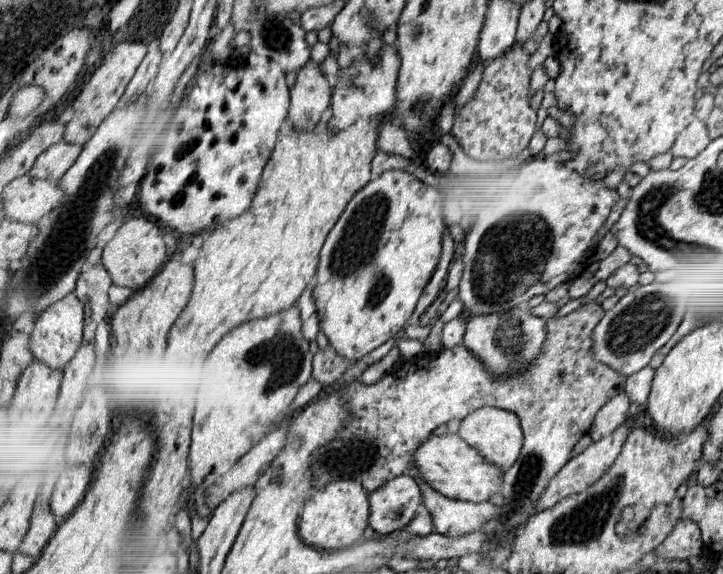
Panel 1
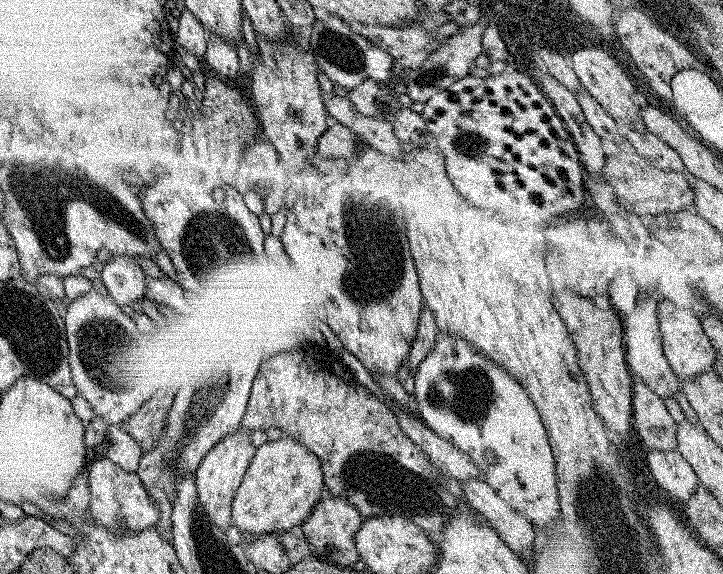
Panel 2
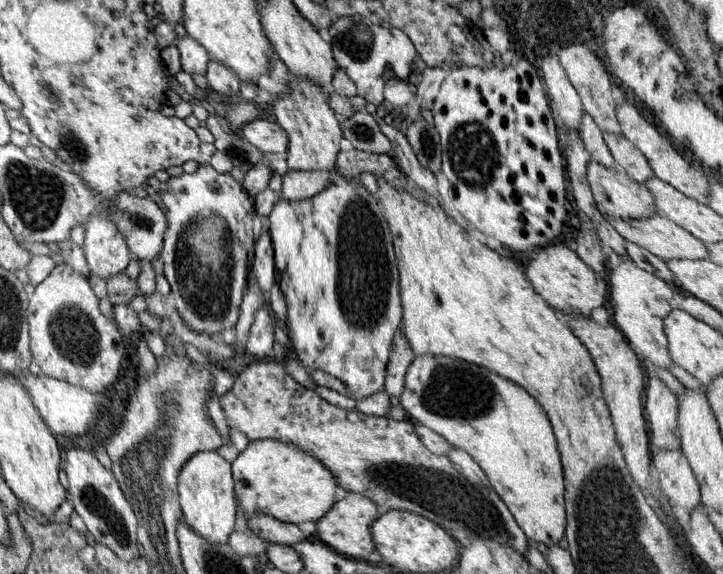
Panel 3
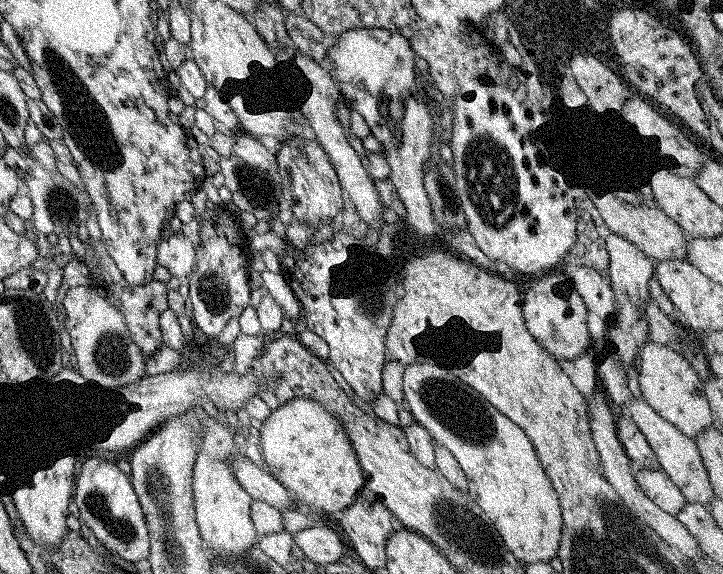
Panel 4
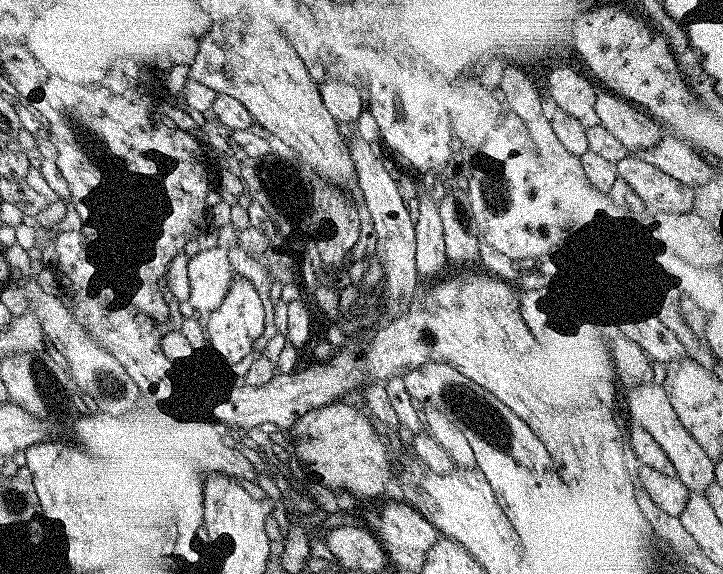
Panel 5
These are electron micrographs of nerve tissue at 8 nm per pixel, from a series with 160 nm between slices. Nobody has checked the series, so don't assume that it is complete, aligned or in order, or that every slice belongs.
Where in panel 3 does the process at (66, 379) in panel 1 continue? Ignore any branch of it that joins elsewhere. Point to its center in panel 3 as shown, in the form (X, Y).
(642, 293)

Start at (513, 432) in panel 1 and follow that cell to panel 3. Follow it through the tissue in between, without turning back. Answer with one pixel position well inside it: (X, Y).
(207, 496)

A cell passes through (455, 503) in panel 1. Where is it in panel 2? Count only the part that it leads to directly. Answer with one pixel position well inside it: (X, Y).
(266, 553)

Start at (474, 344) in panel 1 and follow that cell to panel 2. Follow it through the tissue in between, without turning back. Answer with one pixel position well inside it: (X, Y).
(212, 401)

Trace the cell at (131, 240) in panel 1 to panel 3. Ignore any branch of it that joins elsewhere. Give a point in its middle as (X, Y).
(566, 281)

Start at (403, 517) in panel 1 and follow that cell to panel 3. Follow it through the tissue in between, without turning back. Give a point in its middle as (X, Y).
(344, 527)

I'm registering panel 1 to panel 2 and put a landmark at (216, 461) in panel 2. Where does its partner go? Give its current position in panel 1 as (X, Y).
(503, 443)

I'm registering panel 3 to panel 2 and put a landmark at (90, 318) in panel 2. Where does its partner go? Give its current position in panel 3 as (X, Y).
(56, 288)

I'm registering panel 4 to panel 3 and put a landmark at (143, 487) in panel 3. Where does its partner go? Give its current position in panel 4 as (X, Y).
(152, 474)

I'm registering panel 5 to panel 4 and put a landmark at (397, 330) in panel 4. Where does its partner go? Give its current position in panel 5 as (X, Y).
(397, 327)

